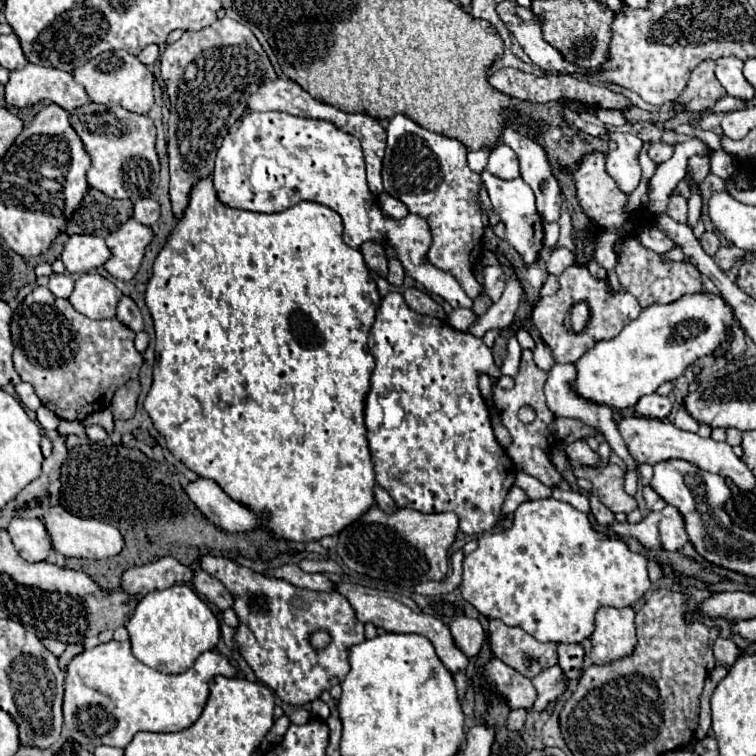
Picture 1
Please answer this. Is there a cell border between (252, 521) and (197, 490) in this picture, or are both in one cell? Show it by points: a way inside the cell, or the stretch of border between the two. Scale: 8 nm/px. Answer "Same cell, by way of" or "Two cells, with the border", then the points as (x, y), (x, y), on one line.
Same cell, by way of (225, 510)

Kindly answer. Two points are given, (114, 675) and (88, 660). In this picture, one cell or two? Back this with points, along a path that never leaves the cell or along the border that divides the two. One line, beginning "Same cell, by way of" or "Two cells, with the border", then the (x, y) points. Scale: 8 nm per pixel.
Same cell, by way of (94, 666)

